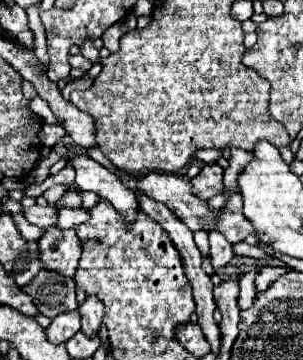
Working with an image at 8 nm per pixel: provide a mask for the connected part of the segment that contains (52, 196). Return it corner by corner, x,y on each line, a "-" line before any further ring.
54,185
54,187
50,187
48,191
44,191
44,197
46,197
46,201
48,201
50,205
56,205
56,201
58,201
66,191
68,191
68,185

